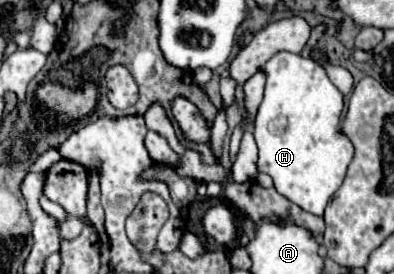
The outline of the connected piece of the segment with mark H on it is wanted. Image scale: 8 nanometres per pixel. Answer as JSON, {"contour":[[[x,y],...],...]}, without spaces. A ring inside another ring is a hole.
{"contour":[[[277,53],[261,69],[267,73],[267,87],[253,131],[259,147],[257,169],[273,177],[281,195],[321,217],[353,159],[353,145],[339,131],[343,95],[319,63],[301,55]]]}

